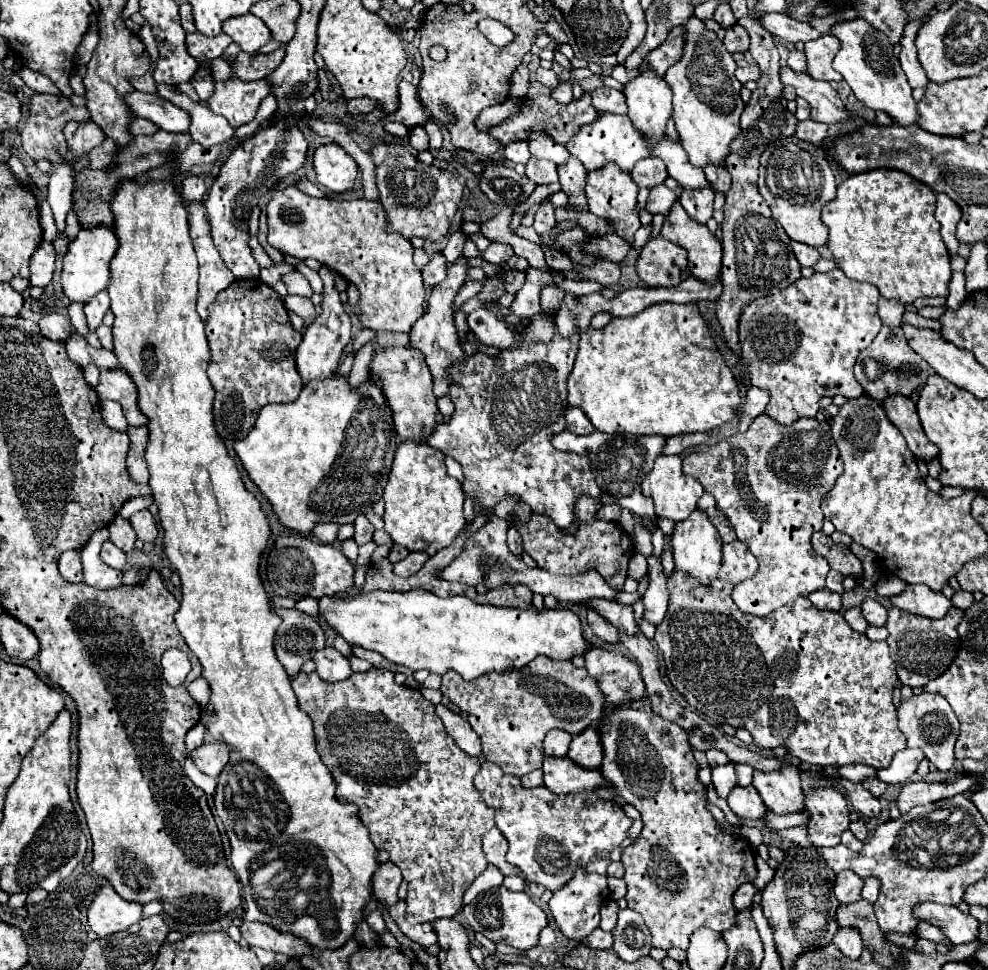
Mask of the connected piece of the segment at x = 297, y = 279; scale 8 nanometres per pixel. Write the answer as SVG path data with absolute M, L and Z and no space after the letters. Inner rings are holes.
M292 270L292 272L284 274L282 276L282 282L286 284L288 294L298 294L298 296L306 296L306 298L312 296L312 288L310 288L308 280L298 270Z

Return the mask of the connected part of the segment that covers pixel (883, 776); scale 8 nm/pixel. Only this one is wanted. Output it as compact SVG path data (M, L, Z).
M906 748L902 752L896 752L894 754L894 760L888 768L882 768L878 770L878 778L882 782L888 782L888 784L898 784L898 782L904 782L908 780L912 774L916 774L918 770L918 764L924 760L924 752L920 752L920 748Z

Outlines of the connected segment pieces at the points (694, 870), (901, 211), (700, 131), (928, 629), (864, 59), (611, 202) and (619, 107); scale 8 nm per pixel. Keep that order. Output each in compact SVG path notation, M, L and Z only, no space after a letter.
M648 698L638 700L638 702L624 704L622 708L616 708L610 716L606 716L606 718L602 720L602 724L598 726L598 730L600 730L600 734L602 734L602 748L604 748L604 760L602 760L602 766L600 766L604 778L614 786L614 790L620 794L620 798L622 798L624 802L632 804L632 806L642 814L642 822L644 822L642 834L640 834L640 838L638 838L632 846L628 846L628 848L622 852L622 864L624 864L624 868L626 868L624 880L626 880L626 884L628 884L628 894L626 894L628 908L630 908L630 910L636 910L636 912L644 918L644 922L646 922L646 926L648 926L648 930L650 930L650 934L652 934L652 946L654 946L654 948L664 948L664 950L666 950L666 948L682 948L682 950L686 950L686 948L688 948L688 942L690 942L690 934L692 934L694 930L698 930L700 926L706 926L706 928L712 928L712 930L718 930L718 932L728 930L728 928L736 922L736 912L738 912L738 910L734 908L734 904L732 904L734 892L740 888L740 884L744 884L744 882L754 882L754 878L756 878L754 852L752 852L752 846L748 844L748 840L744 840L744 836L740 836L740 834L722 834L722 832L716 828L716 822L714 822L712 814L706 810L706 788L698 782L698 766L696 766L694 756L692 756L692 750L690 750L686 732L684 732L680 726L676 726L676 724L672 724L672 722L662 720L660 716L656 716L656 714L652 712L652 708L650 708Z
M890 168L868 170L862 174L852 174L838 186L838 194L822 208L822 222L830 230L828 248L844 274L858 282L874 284L884 298L900 300L902 304L912 304L920 294L948 294L948 284L952 278L948 248L940 236L940 224L934 218L936 192L924 182Z
M690 16L684 28L684 54L668 68L664 82L674 92L674 124L680 134L680 144L686 150L694 166L724 164L724 156L730 152L730 142L740 134L740 114L744 104L740 100L740 80L734 76L738 64L718 40L714 30L708 30L704 20Z
M896 606L890 608L888 622L886 622L886 628L890 632L888 646L890 646L890 656L896 662L898 680L904 686L924 688L928 684L928 680L932 680L934 676L940 676L950 666L950 662L954 660L956 650L958 650L956 624L960 620L962 620L960 608L950 608L948 614L940 620L916 616L916 614L904 612Z
M856 18L852 22L842 22L832 28L832 34L840 38L842 48L834 58L834 70L844 76L850 84L854 96L868 108L886 112L894 124L898 126L912 126L918 120L916 100L912 98L912 86L902 72L900 60L894 56L894 46L888 42L884 32L870 26L866 20Z
M606 164L604 168L596 172L588 172L588 182L586 182L586 198L588 198L588 208L592 214L598 218L604 218L616 236L624 238L628 244L634 244L634 234L642 226L638 218L638 186L634 184L632 176L622 172L616 164Z
M598 88L592 92L592 100L598 110L602 112L612 112L612 114L626 114L628 106L624 100L624 94L614 90L614 88Z

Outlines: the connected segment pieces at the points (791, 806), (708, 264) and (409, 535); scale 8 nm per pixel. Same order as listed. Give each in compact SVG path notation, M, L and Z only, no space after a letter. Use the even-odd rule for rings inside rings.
M782 768L770 774L754 772L754 788L774 814L796 814L804 808L804 790L796 768Z
M676 202L664 220L662 238L680 244L688 252L688 268L698 280L720 280L722 246L706 226L694 222L680 202Z
M402 442L398 446L382 498L386 502L384 530L390 534L394 544L400 544L410 552L426 552L432 556L452 544L458 532L466 526L462 514L462 484L446 474L444 454L428 444Z

